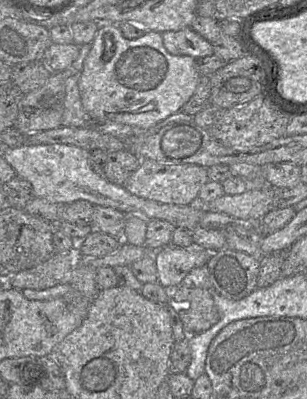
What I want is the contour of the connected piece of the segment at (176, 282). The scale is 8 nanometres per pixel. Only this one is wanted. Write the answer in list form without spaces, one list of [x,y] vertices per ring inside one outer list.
[[[193,244],[187,247],[168,245],[151,252],[156,261],[158,283],[169,290],[182,285],[192,269],[206,266],[212,253]]]

